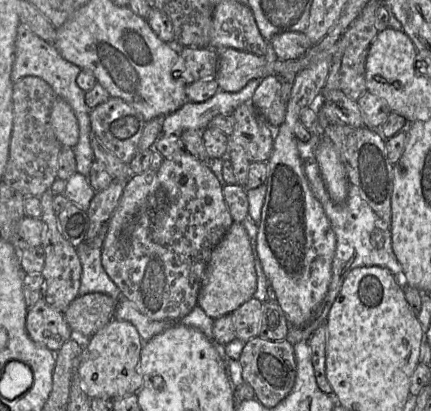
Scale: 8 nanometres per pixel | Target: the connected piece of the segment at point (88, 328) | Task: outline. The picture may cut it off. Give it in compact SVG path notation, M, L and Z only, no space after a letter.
M103 293L78 296L64 311L75 337L89 339L114 318L117 300Z

